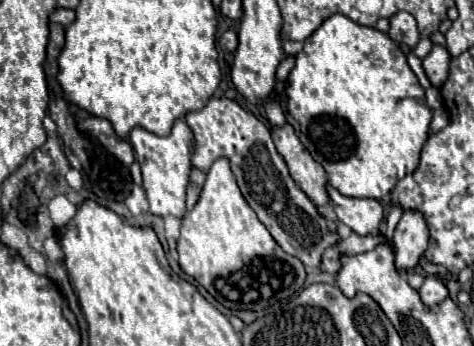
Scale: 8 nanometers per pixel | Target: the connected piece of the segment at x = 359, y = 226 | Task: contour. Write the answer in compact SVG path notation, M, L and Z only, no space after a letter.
M325 186L329 196L329 206L337 214L339 222L349 226L357 234L377 234L381 220L383 220L383 208L377 200L369 198L349 198L337 192L333 186Z

